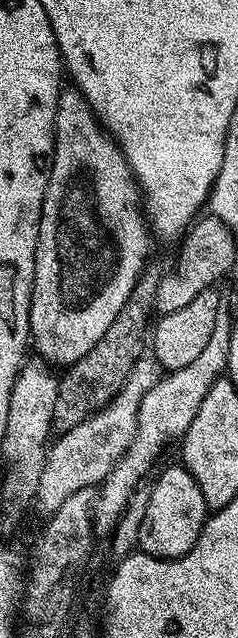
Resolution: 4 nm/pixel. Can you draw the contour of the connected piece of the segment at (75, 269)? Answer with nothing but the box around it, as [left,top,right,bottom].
[30,88,152,367]

